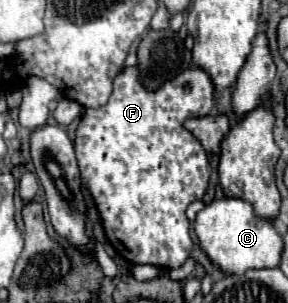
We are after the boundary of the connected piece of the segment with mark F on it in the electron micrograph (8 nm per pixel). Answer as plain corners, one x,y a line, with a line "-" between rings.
137,67
125,69
113,81
113,93
109,103
99,109
87,109
81,117
75,151
77,163
81,169
81,179
91,191
107,239
115,245
115,251
135,263
151,263
157,267
181,267
193,249
193,241
189,237
189,219
185,209
189,203
199,201
209,185
209,159
201,143
181,127
181,123
189,117
203,117
213,109
213,83
209,75
195,67
187,69
177,79
165,83
165,87
155,93
145,91
141,83
137,83

